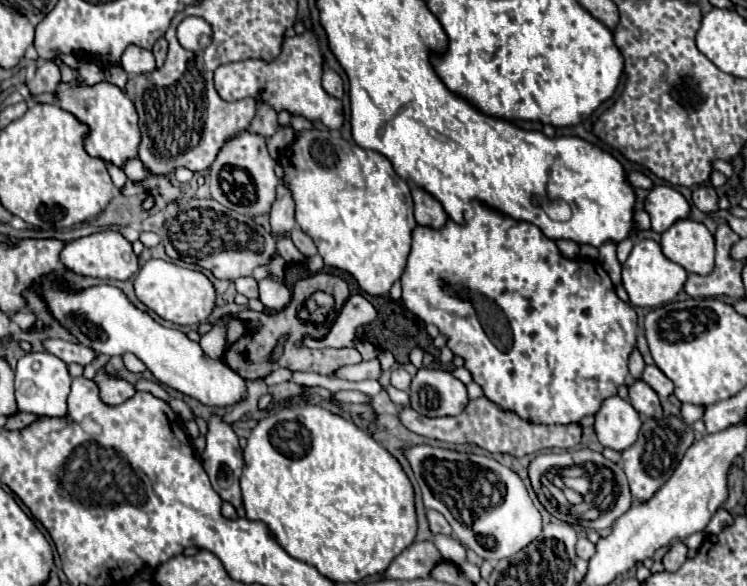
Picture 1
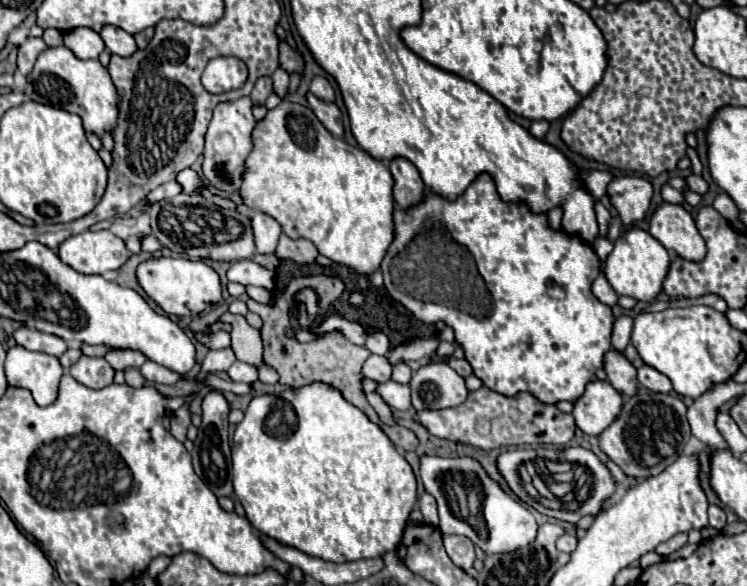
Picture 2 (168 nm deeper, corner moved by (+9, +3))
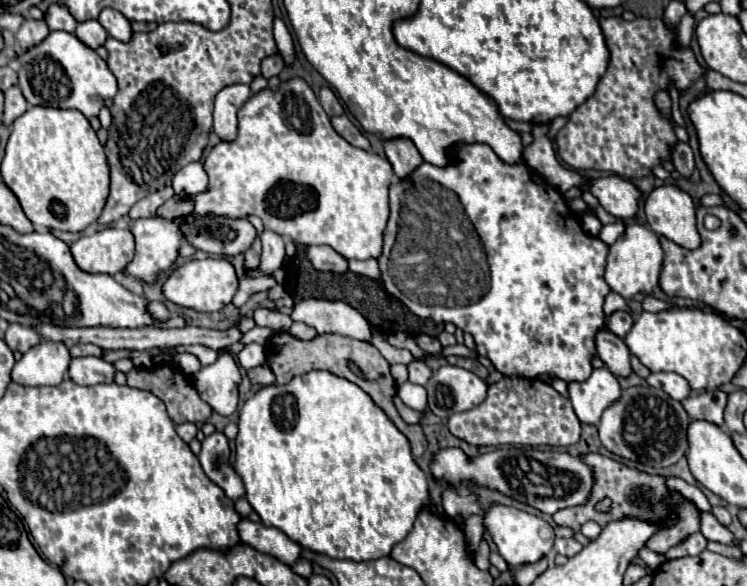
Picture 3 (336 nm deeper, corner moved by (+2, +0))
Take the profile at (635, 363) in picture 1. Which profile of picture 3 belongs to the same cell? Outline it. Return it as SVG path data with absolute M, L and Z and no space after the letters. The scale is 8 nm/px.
M623 310L613 312L613 314L607 318L607 330L613 332L615 336L619 336L619 338L625 338L627 332L631 330L631 326L633 326L633 318L631 318L631 314L627 314L627 312L623 312Z

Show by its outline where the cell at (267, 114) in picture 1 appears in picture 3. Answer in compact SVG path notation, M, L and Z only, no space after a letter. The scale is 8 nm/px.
M277 54L277 56L271 56L269 60L263 60L261 62L261 76L263 78L273 78L273 76L279 76L281 70L283 70L283 58Z

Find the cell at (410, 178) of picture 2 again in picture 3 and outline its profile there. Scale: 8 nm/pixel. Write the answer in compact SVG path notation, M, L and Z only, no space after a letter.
M405 138L387 140L383 146L385 146L385 154L399 180L405 180L409 174L413 174L423 164L421 154L417 152L411 140L405 140Z

